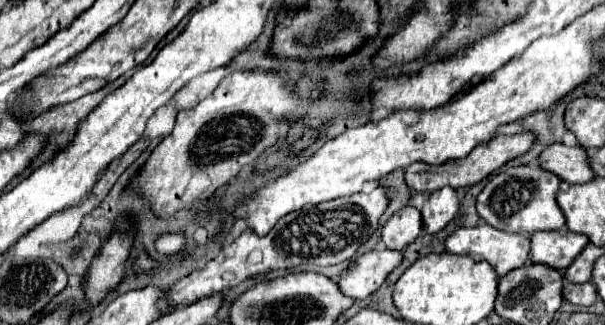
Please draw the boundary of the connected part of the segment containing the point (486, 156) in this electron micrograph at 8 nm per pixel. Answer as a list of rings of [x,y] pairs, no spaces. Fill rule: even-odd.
[[[524,131],[524,133],[516,133],[516,135],[498,135],[490,143],[474,147],[472,153],[468,157],[464,157],[464,159],[446,161],[442,165],[426,165],[424,161],[418,161],[418,163],[410,165],[406,169],[406,183],[410,185],[410,189],[414,193],[436,191],[436,189],[440,189],[444,185],[450,185],[454,189],[460,189],[460,187],[466,187],[466,185],[474,185],[474,183],[486,179],[496,169],[500,169],[504,163],[508,163],[508,161],[524,155],[526,151],[530,151],[530,147],[534,143],[536,143],[536,135],[532,131]]]

